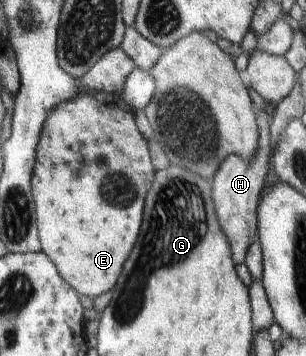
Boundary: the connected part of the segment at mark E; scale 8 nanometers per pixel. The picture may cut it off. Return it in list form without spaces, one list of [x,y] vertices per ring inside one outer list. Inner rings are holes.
[[[85,91],[72,100],[61,102],[53,111],[49,112],[46,119],[43,133],[40,137],[40,144],[37,148],[37,159],[34,176],[32,179],[32,192],[36,201],[36,216],[38,217],[39,235],[42,243],[42,250],[48,254],[53,263],[60,270],[61,277],[69,282],[73,289],[81,295],[99,297],[107,291],[115,289],[121,274],[124,272],[125,262],[132,255],[133,247],[141,233],[143,213],[145,213],[145,202],[148,191],[156,178],[156,166],[153,165],[152,153],[148,141],[141,135],[137,123],[135,123],[135,110],[121,97],[121,94],[109,92]]]

